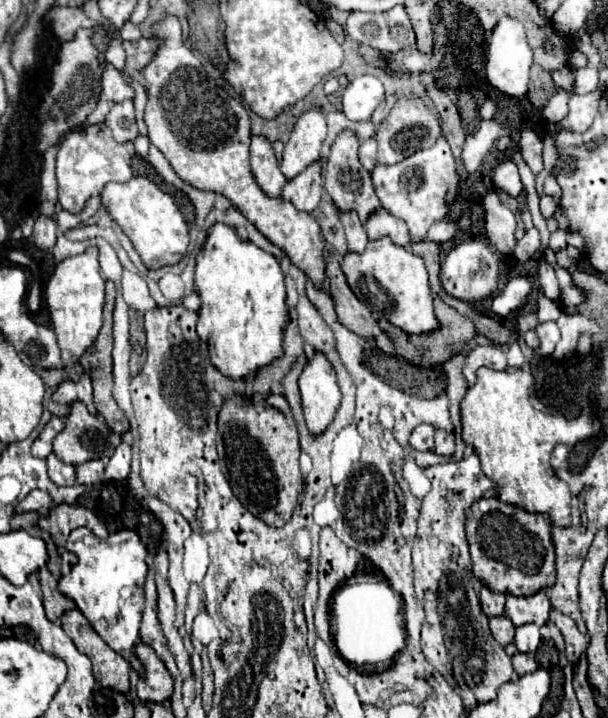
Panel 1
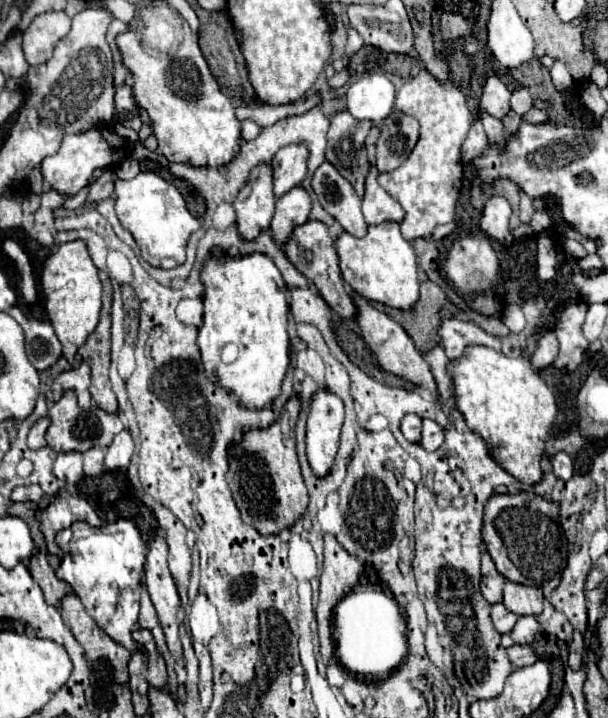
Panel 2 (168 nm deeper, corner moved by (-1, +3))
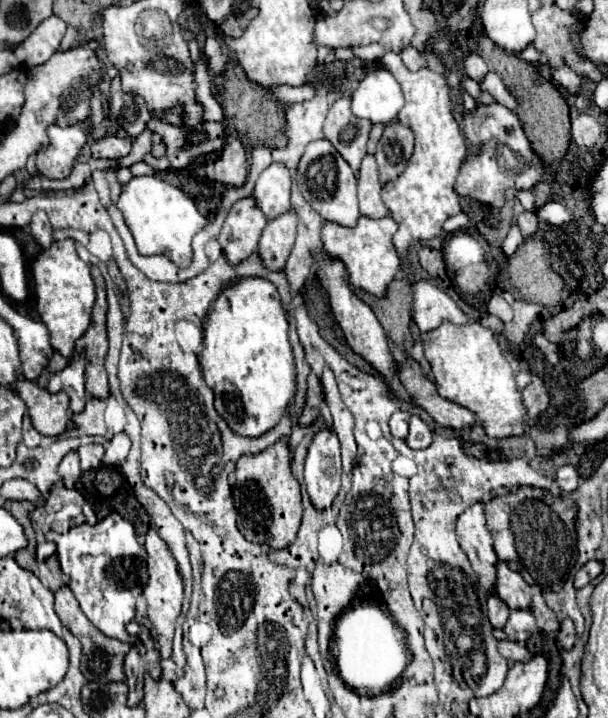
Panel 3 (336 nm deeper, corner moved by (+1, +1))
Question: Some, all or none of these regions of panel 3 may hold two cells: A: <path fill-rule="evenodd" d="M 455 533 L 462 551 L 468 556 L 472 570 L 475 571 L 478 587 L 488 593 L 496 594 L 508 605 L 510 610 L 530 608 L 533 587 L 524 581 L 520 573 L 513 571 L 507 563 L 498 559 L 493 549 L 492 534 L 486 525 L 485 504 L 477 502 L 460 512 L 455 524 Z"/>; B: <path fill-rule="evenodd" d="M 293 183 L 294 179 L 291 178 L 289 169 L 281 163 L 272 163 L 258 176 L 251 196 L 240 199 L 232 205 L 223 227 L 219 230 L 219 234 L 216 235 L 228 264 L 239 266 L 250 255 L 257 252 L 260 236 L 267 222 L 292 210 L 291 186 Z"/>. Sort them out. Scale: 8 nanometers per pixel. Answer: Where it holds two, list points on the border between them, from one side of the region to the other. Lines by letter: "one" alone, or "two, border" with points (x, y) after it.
A: two, border (499, 560), (494, 566), (495, 580), (492, 592)
B: two, border (251, 196), (251, 199), (267, 221)

